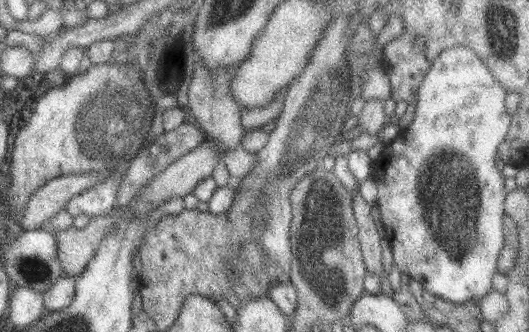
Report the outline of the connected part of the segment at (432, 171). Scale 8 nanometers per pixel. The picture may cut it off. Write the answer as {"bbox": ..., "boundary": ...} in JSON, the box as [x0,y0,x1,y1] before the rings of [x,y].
{"bbox":[374,46,511,303],"boundary":[[[450,46],[440,51],[418,84],[412,122],[391,141],[390,147],[386,147],[382,151],[384,164],[381,167],[381,172],[374,177],[378,190],[374,204],[381,217],[383,237],[388,240],[392,250],[392,263],[398,268],[400,274],[406,274],[420,283],[428,293],[450,303],[476,302],[488,293],[491,289],[493,275],[496,273],[497,258],[503,247],[504,199],[508,188],[510,188],[510,183],[503,179],[501,171],[494,166],[494,161],[497,158],[497,148],[507,135],[511,123],[511,116],[508,115],[505,108],[505,94],[504,88],[490,75],[490,71],[484,67],[484,63],[470,49],[466,49],[466,46]]]}

